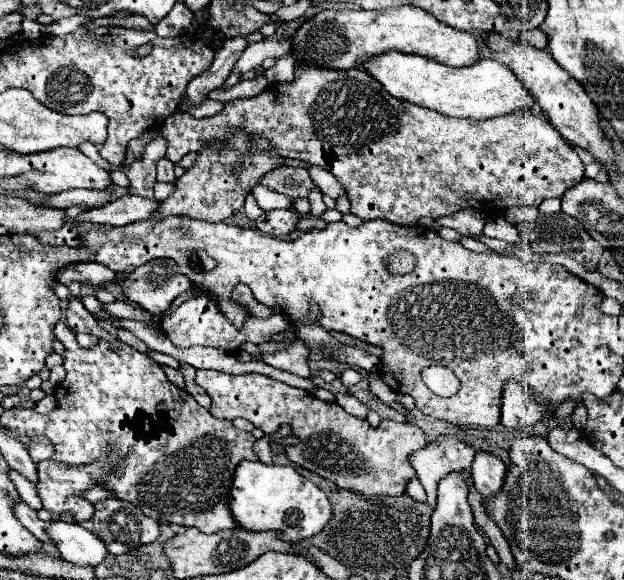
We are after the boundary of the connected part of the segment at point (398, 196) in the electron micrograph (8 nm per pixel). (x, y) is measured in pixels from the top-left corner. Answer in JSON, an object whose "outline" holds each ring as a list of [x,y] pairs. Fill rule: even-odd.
{"outline":[[[296,63],[294,65],[294,79],[288,81],[288,83],[272,83],[268,85],[268,89],[252,99],[236,99],[236,101],[230,101],[230,103],[224,103],[224,109],[214,115],[214,117],[206,117],[206,119],[196,119],[192,117],[190,113],[172,113],[164,123],[162,123],[162,129],[160,133],[166,137],[168,141],[168,159],[172,163],[178,163],[186,153],[194,151],[198,153],[200,149],[206,147],[206,143],[210,143],[210,139],[214,139],[214,143],[222,145],[222,137],[226,137],[226,129],[242,129],[242,133],[252,133],[252,135],[258,135],[262,139],[266,139],[270,143],[270,147],[280,155],[280,157],[288,157],[288,159],[298,159],[298,161],[306,161],[306,163],[312,163],[312,165],[318,165],[318,167],[324,167],[328,169],[330,173],[334,173],[334,177],[338,177],[344,187],[346,187],[346,193],[350,197],[350,211],[354,215],[358,215],[360,219],[382,219],[382,221],[388,221],[388,223],[396,223],[396,225],[404,225],[404,227],[410,227],[410,225],[416,225],[420,217],[444,217],[444,215],[450,215],[454,211],[460,211],[460,209],[466,209],[466,207],[474,207],[474,209],[480,209],[483,212],[491,212],[499,214],[500,209],[506,209],[506,207],[516,207],[516,205],[532,205],[532,207],[538,207],[544,199],[548,197],[562,197],[566,193],[566,189],[578,185],[582,181],[582,175],[584,175],[584,163],[580,161],[578,153],[574,153],[572,145],[568,145],[558,133],[554,127],[550,127],[550,123],[546,121],[546,117],[542,113],[534,113],[532,109],[532,115],[524,115],[524,117],[516,117],[514,113],[512,115],[502,115],[502,117],[492,117],[492,119],[484,119],[484,121],[474,121],[474,119],[454,119],[454,117],[446,117],[442,113],[432,113],[428,109],[422,109],[418,105],[412,105],[412,103],[406,103],[406,101],[398,101],[394,97],[390,97],[382,85],[372,79],[366,71],[362,69],[350,69],[350,71],[338,71],[338,69],[318,69],[316,65],[302,65],[302,63]]]}

